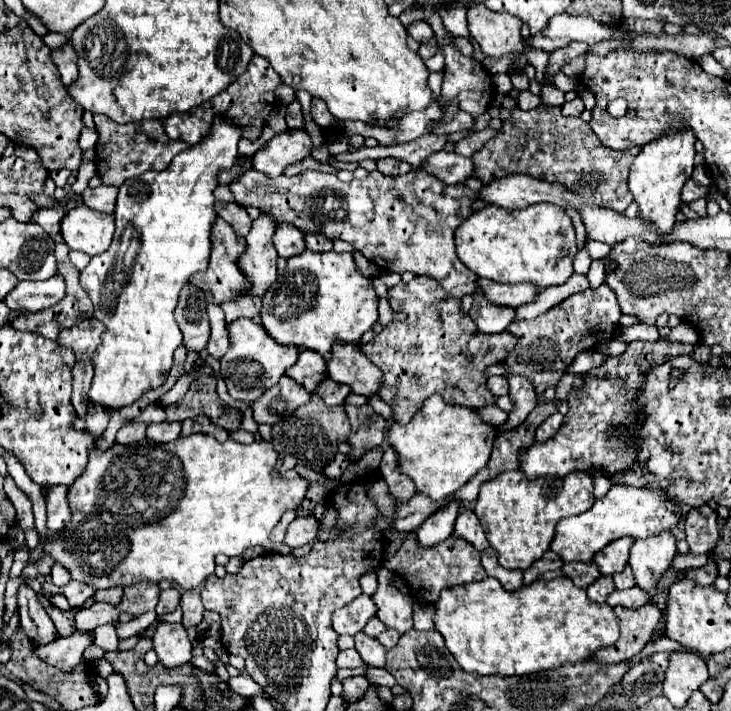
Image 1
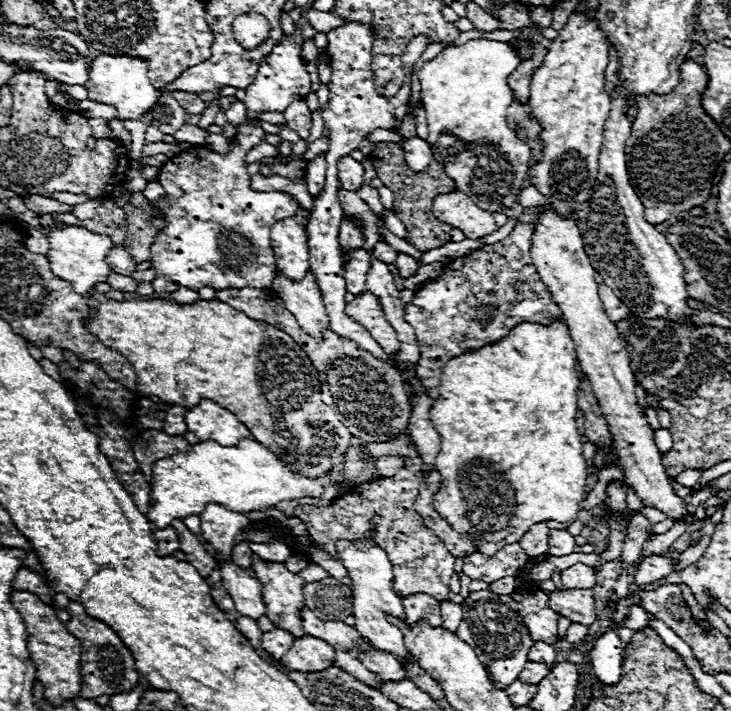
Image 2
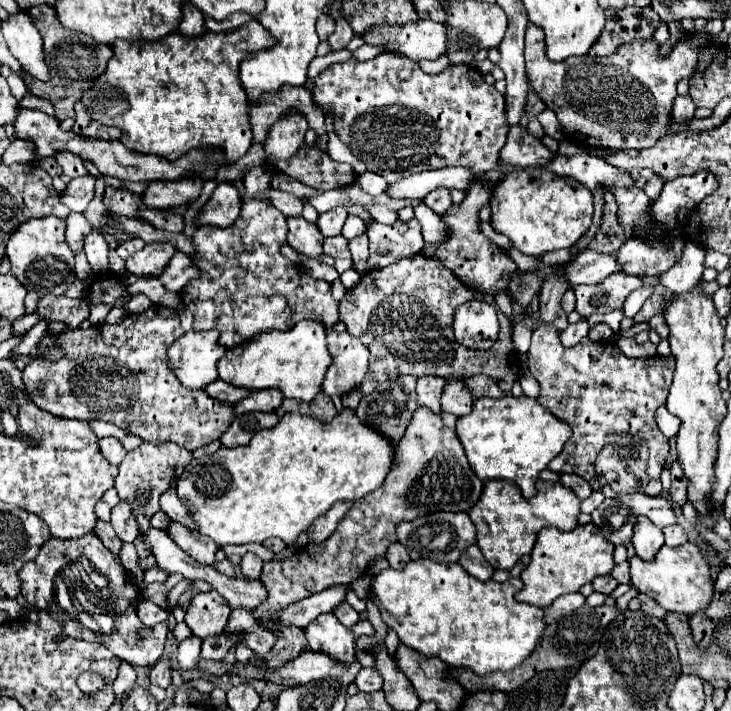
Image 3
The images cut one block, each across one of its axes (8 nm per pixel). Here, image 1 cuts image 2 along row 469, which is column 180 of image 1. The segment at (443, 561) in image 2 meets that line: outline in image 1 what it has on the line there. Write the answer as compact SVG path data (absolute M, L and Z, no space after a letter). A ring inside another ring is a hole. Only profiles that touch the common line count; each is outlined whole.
M200 376L196 382L192 382L190 390L186 392L186 396L174 404L166 408L166 416L168 420L186 420L186 418L194 418L198 414L206 414L214 424L234 432L240 428L242 416L236 408L224 404L218 394L216 394L216 376Z

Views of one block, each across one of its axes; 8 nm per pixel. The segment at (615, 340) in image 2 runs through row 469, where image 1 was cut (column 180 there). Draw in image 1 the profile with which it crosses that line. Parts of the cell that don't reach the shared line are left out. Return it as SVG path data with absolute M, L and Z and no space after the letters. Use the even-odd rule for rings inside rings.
M158 622L152 642L154 642L154 652L158 654L158 660L166 668L180 666L184 662L190 662L192 658L192 644L182 624Z

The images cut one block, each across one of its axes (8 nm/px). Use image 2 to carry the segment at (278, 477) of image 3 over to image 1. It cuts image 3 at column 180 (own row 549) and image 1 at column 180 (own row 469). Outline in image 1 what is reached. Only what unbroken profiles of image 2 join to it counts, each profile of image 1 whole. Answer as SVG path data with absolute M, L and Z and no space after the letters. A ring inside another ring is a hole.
M190 434L190 436L180 436L174 442L168 444L158 444L152 440L142 440L138 444L118 444L114 442L112 448L108 450L100 450L94 448L88 456L88 464L82 472L82 476L78 476L78 480L74 480L74 484L68 488L68 504L70 504L70 512L72 512L72 520L66 528L48 534L42 540L42 548L44 554L48 554L50 558L54 558L56 564L64 566L70 574L72 580L84 582L88 586L92 586L94 590L102 590L102 588L114 588L114 586L130 586L130 584L138 584L138 582L162 582L162 580L174 580L182 590L196 590L204 584L204 580L214 574L216 568L216 554L224 552L226 556L240 556L248 546L264 546L270 548L270 532L272 528L280 522L282 514L286 510L296 510L300 506L300 502L306 496L306 488L308 488L308 480L304 478L296 478L296 480L284 480L284 478L272 478L270 472L274 468L278 460L278 452L272 448L270 442L252 442L252 444L238 444L232 438L228 438L226 442L216 442L212 436L206 434Z

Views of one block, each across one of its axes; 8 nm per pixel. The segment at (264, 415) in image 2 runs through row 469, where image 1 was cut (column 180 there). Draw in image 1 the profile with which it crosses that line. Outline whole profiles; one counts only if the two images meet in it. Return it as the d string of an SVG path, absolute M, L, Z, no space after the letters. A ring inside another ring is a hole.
M186 282L182 286L174 318L182 332L182 343L189 351L202 352L210 340L210 320L206 306L206 292L200 292L198 286Z

